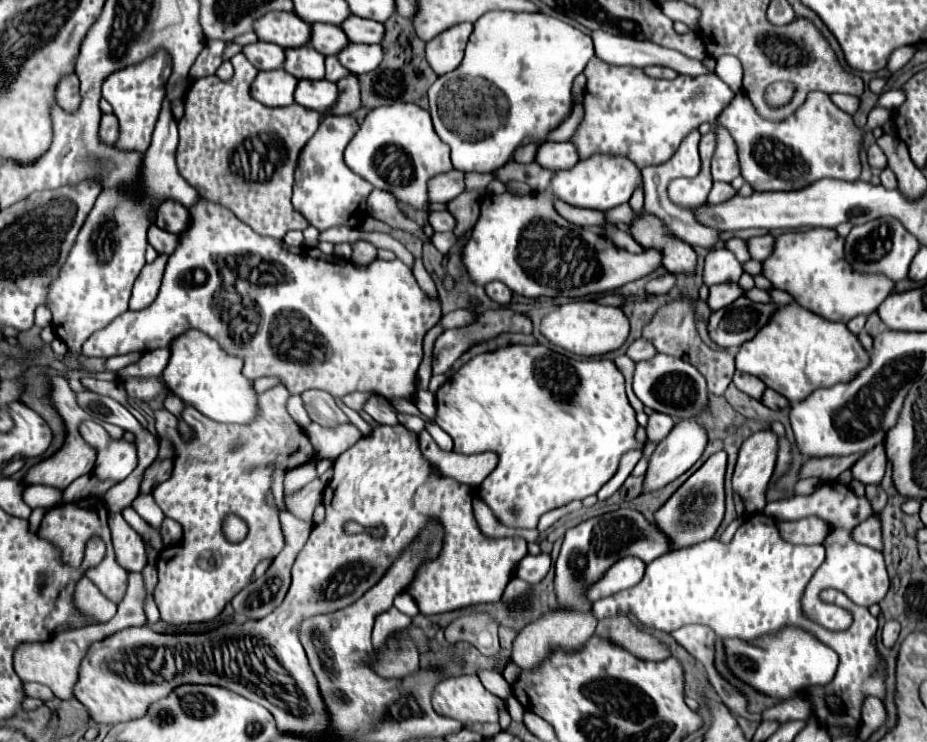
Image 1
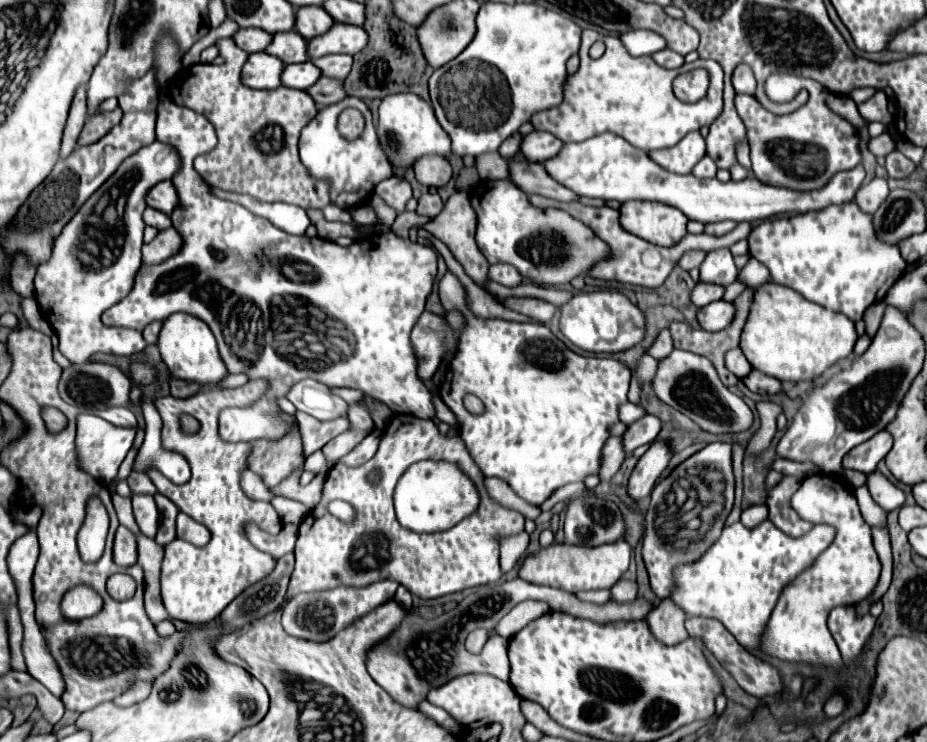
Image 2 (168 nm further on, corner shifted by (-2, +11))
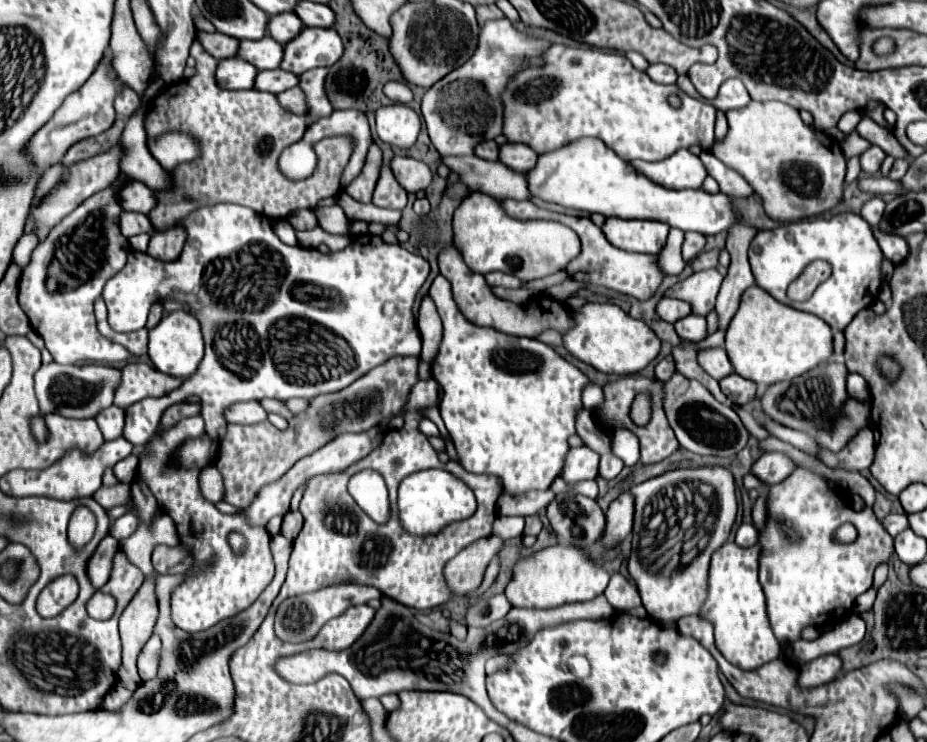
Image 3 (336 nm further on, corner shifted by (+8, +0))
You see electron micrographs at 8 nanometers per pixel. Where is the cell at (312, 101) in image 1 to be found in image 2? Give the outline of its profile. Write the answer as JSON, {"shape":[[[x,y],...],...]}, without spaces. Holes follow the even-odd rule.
{"shape":[[[302,62],[302,64],[288,64],[282,70],[282,84],[288,88],[296,88],[296,90],[306,90],[308,86],[312,86],[318,78],[320,78],[320,70],[312,64],[312,62]]]}

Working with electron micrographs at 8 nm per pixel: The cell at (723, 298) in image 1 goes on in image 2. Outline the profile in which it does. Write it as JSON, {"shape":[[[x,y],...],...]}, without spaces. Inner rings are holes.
{"shape":[[[698,282],[694,286],[694,290],[690,292],[690,302],[694,306],[706,306],[714,300],[720,300],[724,294],[724,288],[722,286],[716,286],[716,284],[704,284],[704,282]]]}

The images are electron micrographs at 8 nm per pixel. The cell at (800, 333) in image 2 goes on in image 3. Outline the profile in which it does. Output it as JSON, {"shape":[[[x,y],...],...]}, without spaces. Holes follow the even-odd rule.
{"shape":[[[754,285],[744,291],[740,309],[726,329],[726,353],[740,377],[768,387],[770,383],[790,381],[828,363],[832,355],[832,329],[812,313],[782,305],[764,289]]]}

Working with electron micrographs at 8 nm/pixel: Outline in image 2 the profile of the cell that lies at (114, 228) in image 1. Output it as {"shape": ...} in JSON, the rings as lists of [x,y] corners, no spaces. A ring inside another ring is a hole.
{"shape":[[[158,140],[128,156],[120,168],[90,196],[90,200],[84,202],[84,208],[80,208],[80,212],[76,212],[76,216],[64,226],[60,236],[54,240],[50,260],[38,266],[34,278],[36,300],[44,320],[50,322],[60,340],[60,352],[70,362],[88,362],[88,358],[96,352],[132,356],[148,346],[142,332],[132,328],[108,328],[102,324],[100,316],[126,296],[132,288],[136,270],[140,268],[142,232],[146,226],[142,212],[146,208],[144,196],[148,188],[160,180],[170,180],[178,168],[180,158],[176,150]],[[86,230],[98,230],[96,268],[84,266],[74,254],[74,248],[80,244],[80,236],[88,234]]]}

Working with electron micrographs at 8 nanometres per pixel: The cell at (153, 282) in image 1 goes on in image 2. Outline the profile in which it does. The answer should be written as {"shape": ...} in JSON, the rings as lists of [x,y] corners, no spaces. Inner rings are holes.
{"shape":[[[176,228],[160,230],[158,236],[142,246],[142,262],[144,264],[158,264],[172,254],[176,254],[182,248],[182,236],[176,232]]]}

